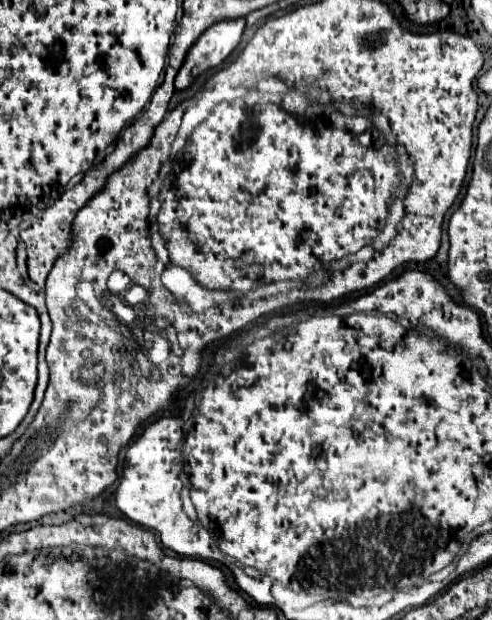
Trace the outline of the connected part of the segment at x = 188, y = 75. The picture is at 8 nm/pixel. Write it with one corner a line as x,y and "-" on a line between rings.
241,17
237,21
219,21
217,25
211,25
195,41
193,49
189,49
183,67
175,77
175,87
187,89
195,75
223,63
231,55
231,51
239,45
243,29
245,19

